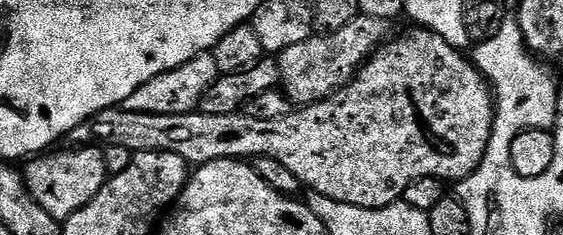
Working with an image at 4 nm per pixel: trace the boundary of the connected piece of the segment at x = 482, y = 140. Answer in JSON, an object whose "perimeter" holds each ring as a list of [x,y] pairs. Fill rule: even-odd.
{"perimeter":[[[412,27],[409,33],[395,37],[385,41],[364,62],[355,77],[334,95],[297,108],[282,119],[250,119],[243,111],[230,115],[206,115],[199,111],[182,115],[146,115],[142,111],[117,107],[83,121],[66,137],[76,147],[95,143],[100,147],[126,147],[126,151],[133,154],[170,151],[170,155],[182,155],[192,167],[227,157],[278,159],[278,163],[298,175],[300,182],[311,192],[363,209],[397,204],[414,179],[433,177],[445,183],[463,183],[482,163],[492,138],[494,90],[471,60],[461,50],[450,47],[450,43],[433,29]]]}

